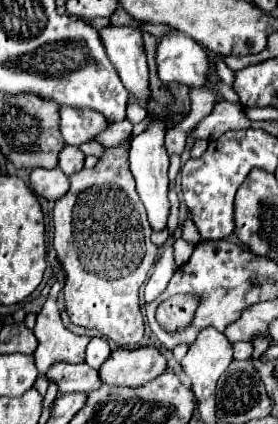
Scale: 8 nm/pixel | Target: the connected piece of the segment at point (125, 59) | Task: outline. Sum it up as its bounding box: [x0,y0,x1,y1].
[99,27,149,101]

